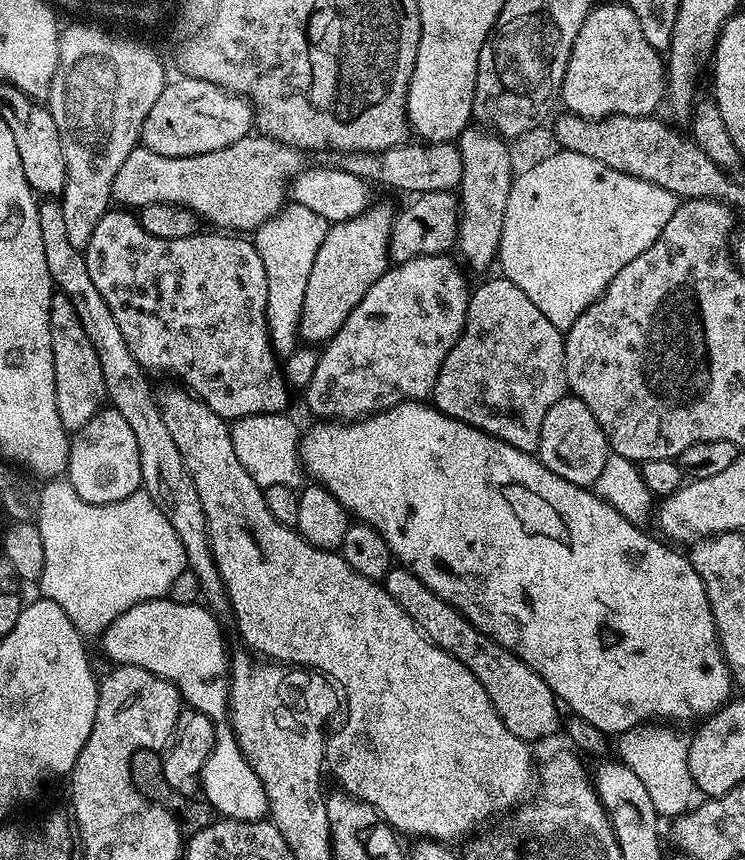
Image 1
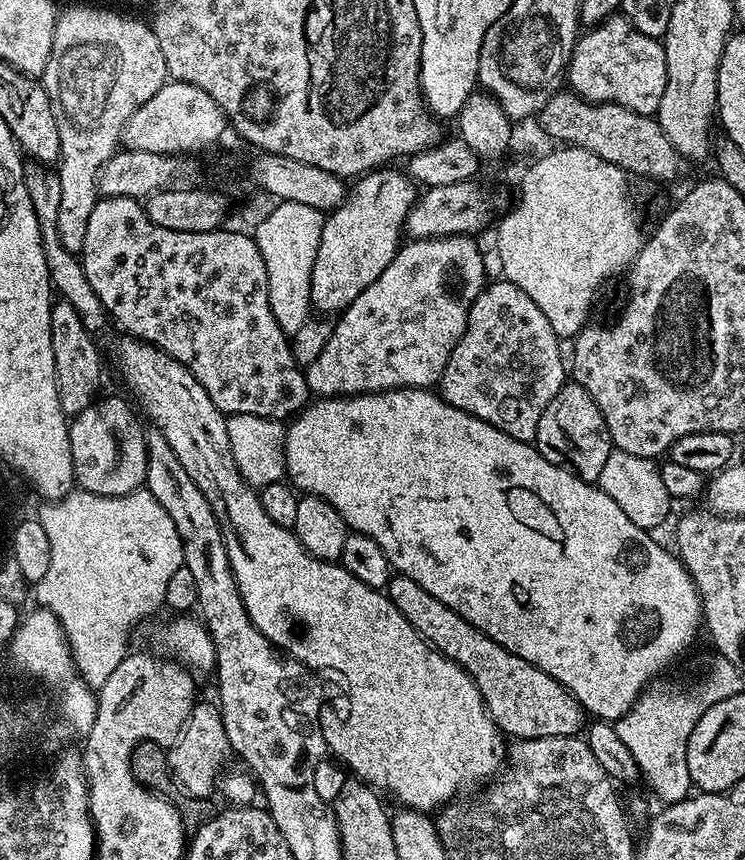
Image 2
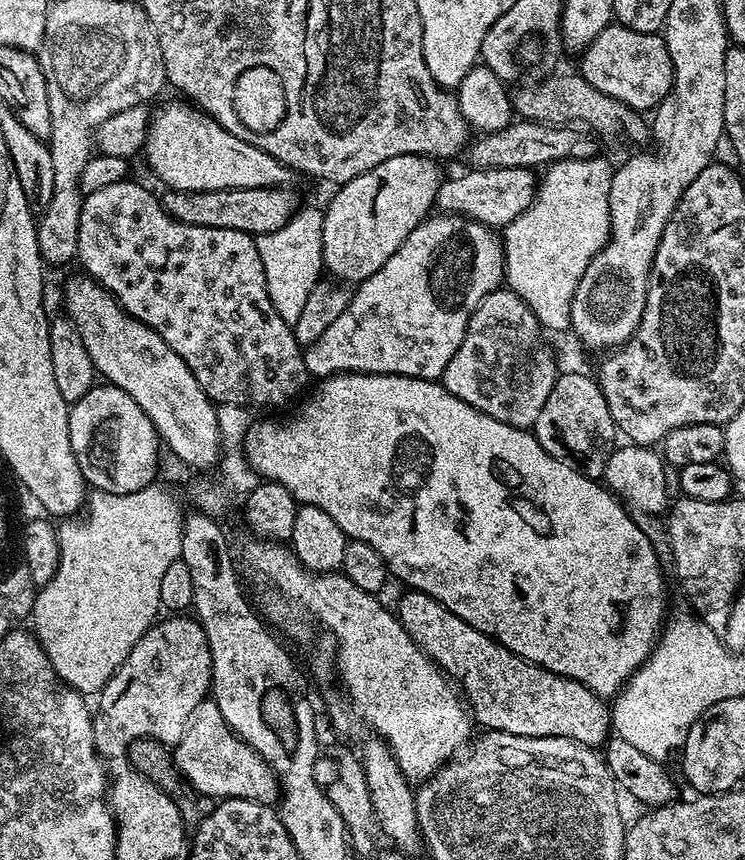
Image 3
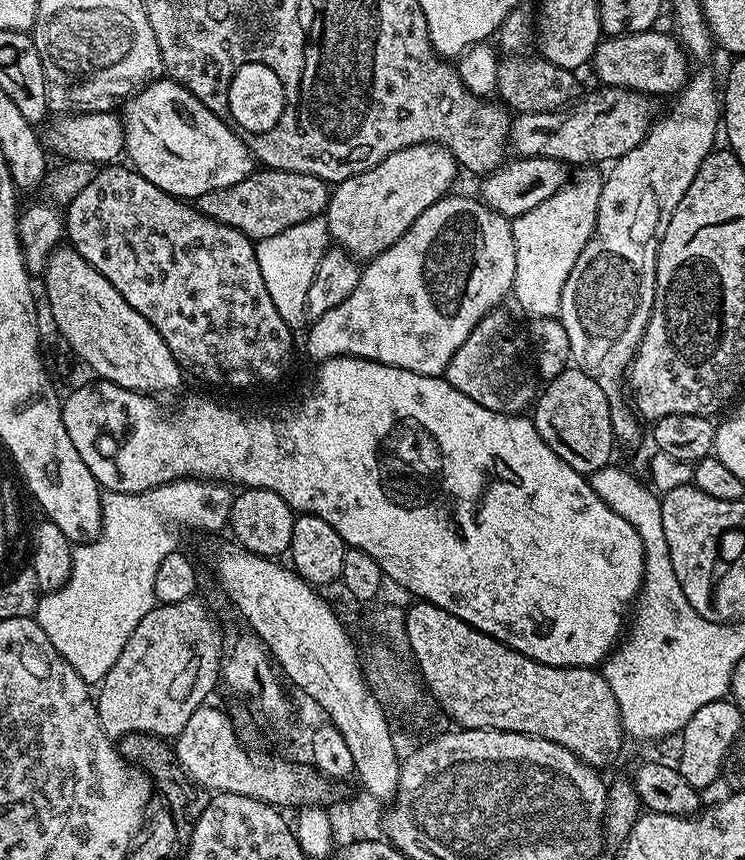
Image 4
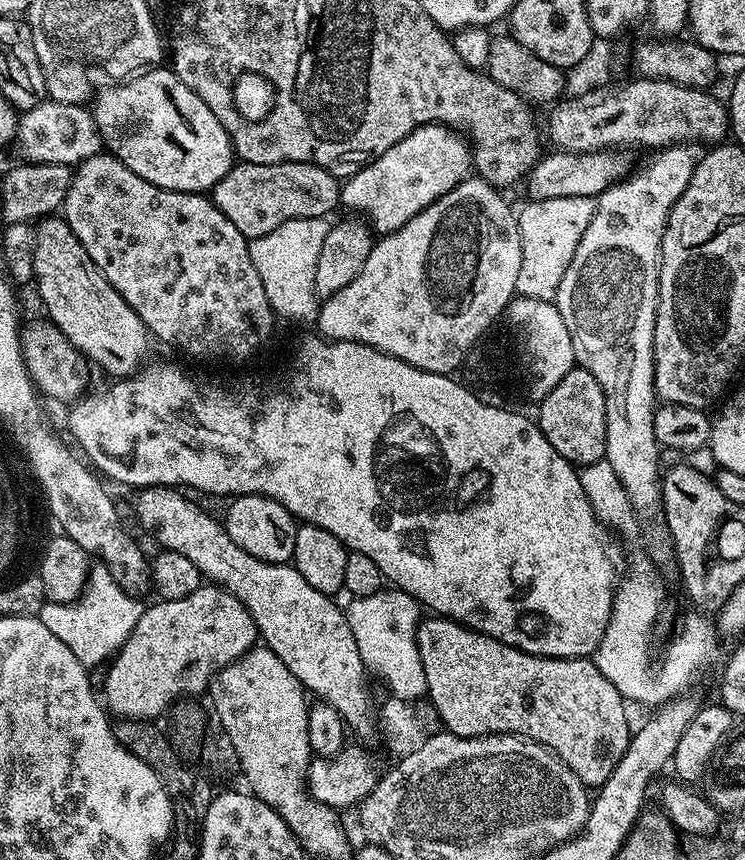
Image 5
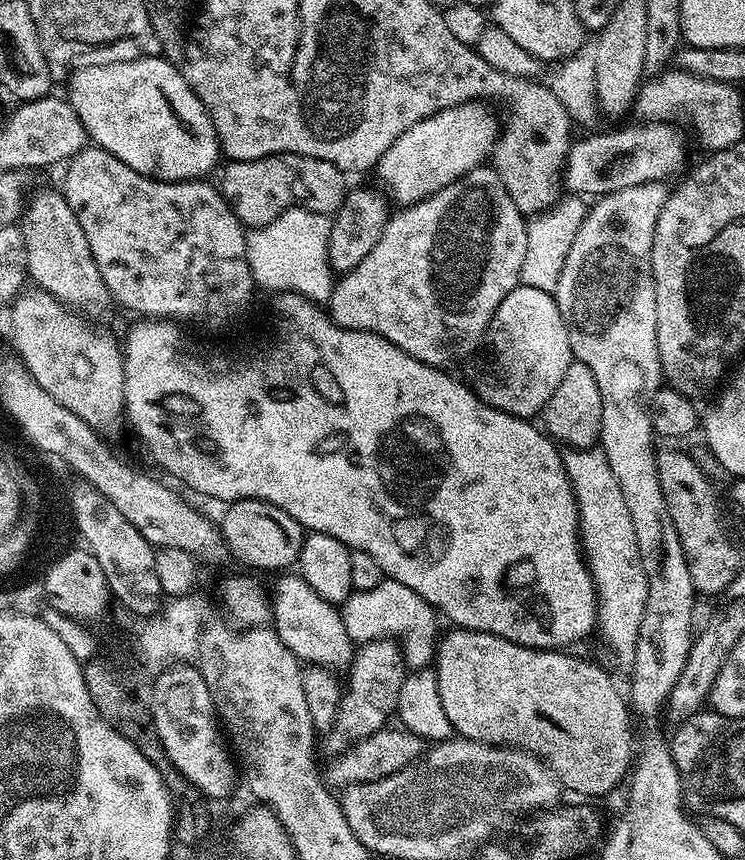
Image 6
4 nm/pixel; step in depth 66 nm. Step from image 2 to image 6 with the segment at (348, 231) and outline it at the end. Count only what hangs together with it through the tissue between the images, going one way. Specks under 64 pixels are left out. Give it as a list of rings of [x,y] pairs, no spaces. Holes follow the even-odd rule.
[[[469,102],[427,116],[422,122],[410,126],[382,154],[376,163],[374,175],[388,184],[387,195],[396,206],[407,206],[425,200],[438,190],[453,184],[470,170],[481,167],[491,157],[498,135],[498,120],[484,102]]]

